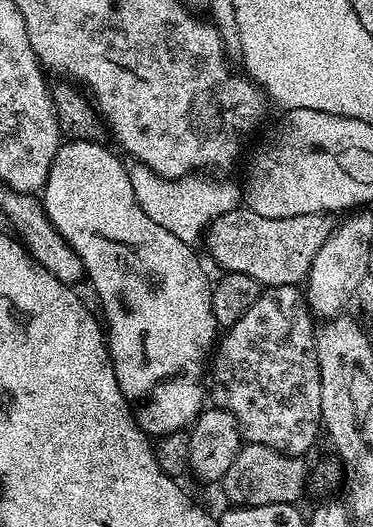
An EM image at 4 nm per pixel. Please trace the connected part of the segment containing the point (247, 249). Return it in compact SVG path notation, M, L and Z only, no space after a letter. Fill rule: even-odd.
M247 207L216 217L203 237L218 270L251 275L263 287L300 286L309 276L315 255L335 231L334 218L327 213L291 215L287 219L267 219Z

